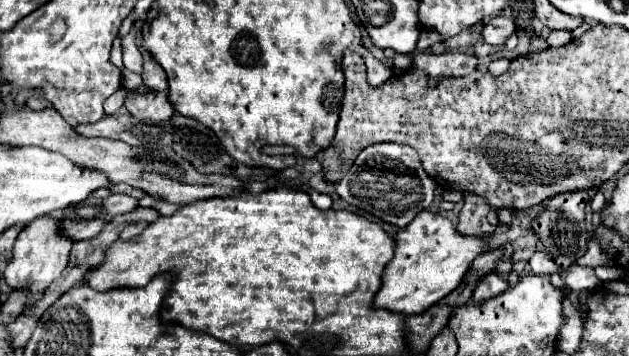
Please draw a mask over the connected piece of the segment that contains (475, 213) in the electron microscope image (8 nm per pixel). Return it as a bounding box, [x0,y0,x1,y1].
[456,193,498,235]

